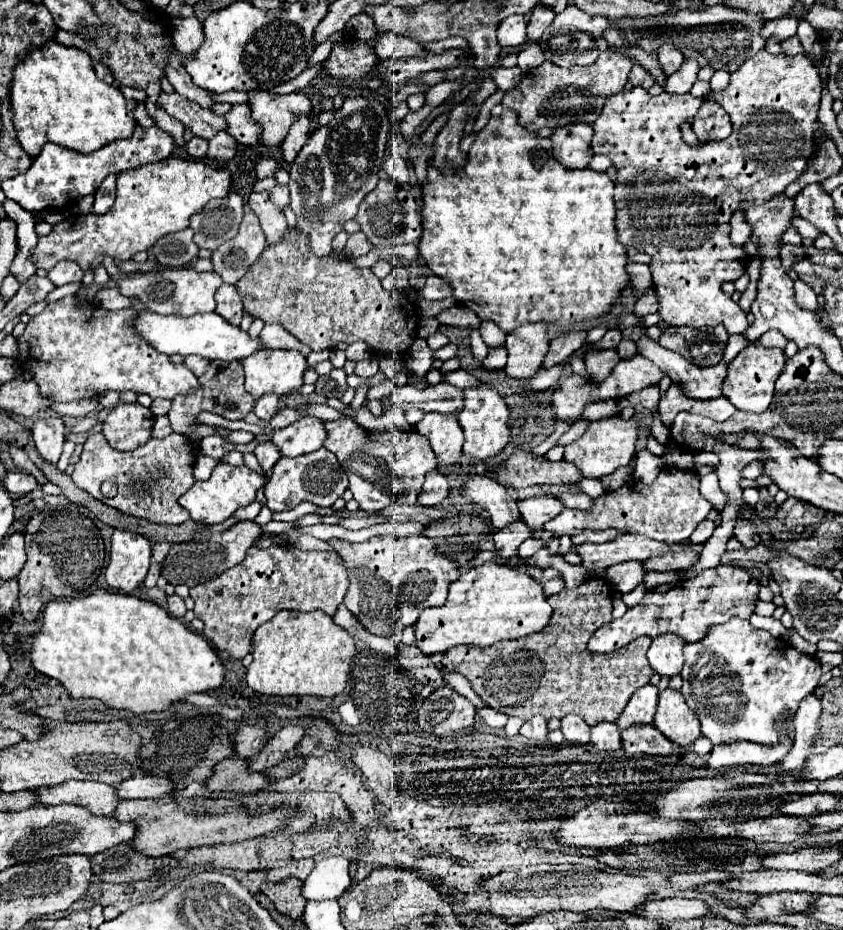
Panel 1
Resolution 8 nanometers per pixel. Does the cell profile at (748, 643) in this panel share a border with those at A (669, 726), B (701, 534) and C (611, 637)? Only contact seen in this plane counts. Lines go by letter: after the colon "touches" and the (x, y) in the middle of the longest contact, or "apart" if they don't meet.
A: touches (691, 710)
B: apart
C: touches (717, 624)

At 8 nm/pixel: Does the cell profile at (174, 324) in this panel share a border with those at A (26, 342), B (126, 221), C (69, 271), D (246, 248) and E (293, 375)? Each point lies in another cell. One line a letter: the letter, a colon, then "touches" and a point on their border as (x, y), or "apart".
A: touches (143, 339)
B: apart
C: apart
D: apart
E: touches (250, 354)

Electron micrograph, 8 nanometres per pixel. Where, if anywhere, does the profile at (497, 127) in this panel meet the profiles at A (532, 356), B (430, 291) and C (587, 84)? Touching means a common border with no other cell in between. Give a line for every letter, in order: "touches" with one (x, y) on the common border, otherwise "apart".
A: touches (528, 323)
B: touches (446, 281)
C: touches (517, 118)

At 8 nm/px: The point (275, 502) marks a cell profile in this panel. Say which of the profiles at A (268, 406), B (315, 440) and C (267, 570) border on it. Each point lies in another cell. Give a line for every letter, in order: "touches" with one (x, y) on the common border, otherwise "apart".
A: apart
B: touches (301, 454)
C: apart

